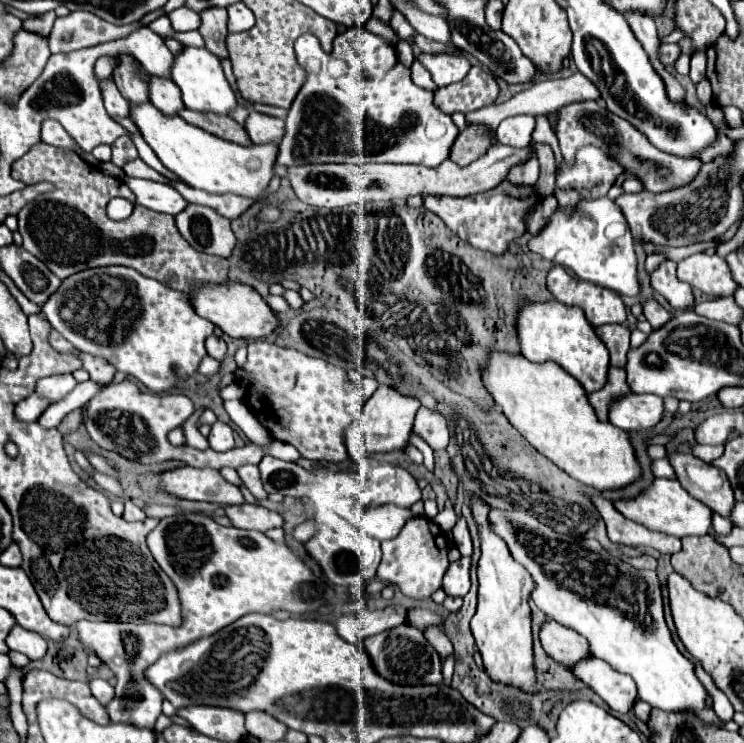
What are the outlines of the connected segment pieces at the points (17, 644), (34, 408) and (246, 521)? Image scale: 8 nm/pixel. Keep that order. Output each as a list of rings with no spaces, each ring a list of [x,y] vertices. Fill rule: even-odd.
[[[14,626],[12,632],[8,634],[6,638],[6,644],[10,650],[16,650],[16,652],[22,652],[26,654],[30,660],[40,660],[44,658],[46,654],[46,640],[36,634],[36,632],[30,632],[30,630],[24,630],[22,626]]]
[[[32,394],[32,396],[28,396],[26,400],[22,400],[22,402],[16,406],[14,414],[16,414],[16,418],[20,418],[22,422],[36,422],[36,418],[46,410],[48,404],[50,404],[50,402],[48,402],[46,398],[40,398],[40,396]]]
[[[240,504],[240,506],[228,506],[226,508],[228,518],[236,528],[246,530],[260,530],[266,532],[270,528],[278,528],[284,524],[282,516],[274,510],[268,510],[260,504]]]

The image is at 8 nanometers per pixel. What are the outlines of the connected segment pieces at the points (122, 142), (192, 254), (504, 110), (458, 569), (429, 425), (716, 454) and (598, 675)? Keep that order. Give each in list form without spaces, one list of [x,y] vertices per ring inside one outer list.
[[[130,136],[116,138],[116,142],[112,144],[112,164],[122,168],[128,160],[134,160],[134,158],[138,158],[138,150],[136,150],[132,138]]]
[[[40,142],[12,164],[12,178],[24,184],[44,180],[56,184],[56,190],[50,192],[48,198],[36,198],[18,212],[18,230],[24,240],[22,246],[42,260],[60,280],[88,268],[120,264],[180,292],[192,292],[196,284],[228,282],[228,260],[194,250],[176,230],[174,216],[134,204],[130,218],[122,222],[108,220],[106,204],[110,198],[122,196],[136,202],[136,196],[120,178],[108,178],[100,168],[90,166],[76,152]]]
[[[580,72],[568,76],[568,78],[550,78],[550,80],[544,80],[544,82],[536,82],[532,88],[528,90],[522,90],[520,94],[512,96],[510,100],[502,102],[502,104],[494,104],[494,106],[486,106],[486,108],[480,108],[476,112],[470,112],[466,114],[468,122],[470,124],[486,124],[492,128],[492,132],[496,130],[496,126],[508,118],[508,116],[516,116],[516,114],[530,114],[530,116],[536,116],[536,114],[548,114],[552,110],[558,110],[558,108],[564,108],[572,102],[582,102],[582,100],[596,100],[600,96],[598,88],[586,78],[582,76]]]
[[[460,558],[448,566],[448,574],[444,574],[444,590],[448,596],[464,596],[470,590],[470,558]]]
[[[420,406],[414,420],[414,432],[420,434],[434,450],[444,450],[448,446],[448,424],[442,414]]]
[[[698,444],[692,450],[692,454],[696,454],[704,462],[714,462],[716,458],[720,458],[724,454],[724,446],[702,446],[702,444]]]
[[[586,658],[572,668],[572,672],[586,682],[612,710],[620,714],[632,712],[632,702],[636,702],[636,684],[626,674],[612,670],[612,666],[598,658]]]

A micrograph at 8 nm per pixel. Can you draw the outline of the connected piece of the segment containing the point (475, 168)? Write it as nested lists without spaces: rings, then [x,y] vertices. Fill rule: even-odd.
[[[494,144],[484,156],[468,166],[456,166],[452,160],[442,162],[438,168],[414,164],[304,164],[288,168],[288,178],[296,196],[318,208],[338,208],[350,204],[368,204],[378,200],[406,200],[408,196],[470,196],[476,192],[498,186],[508,168],[528,158],[528,150]]]

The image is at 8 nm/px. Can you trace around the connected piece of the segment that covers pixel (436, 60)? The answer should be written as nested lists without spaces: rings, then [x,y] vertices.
[[[444,52],[420,54],[420,56],[416,56],[416,60],[420,60],[426,70],[430,70],[430,74],[438,86],[448,86],[448,84],[460,82],[470,70],[470,62],[464,54],[444,54]]]

